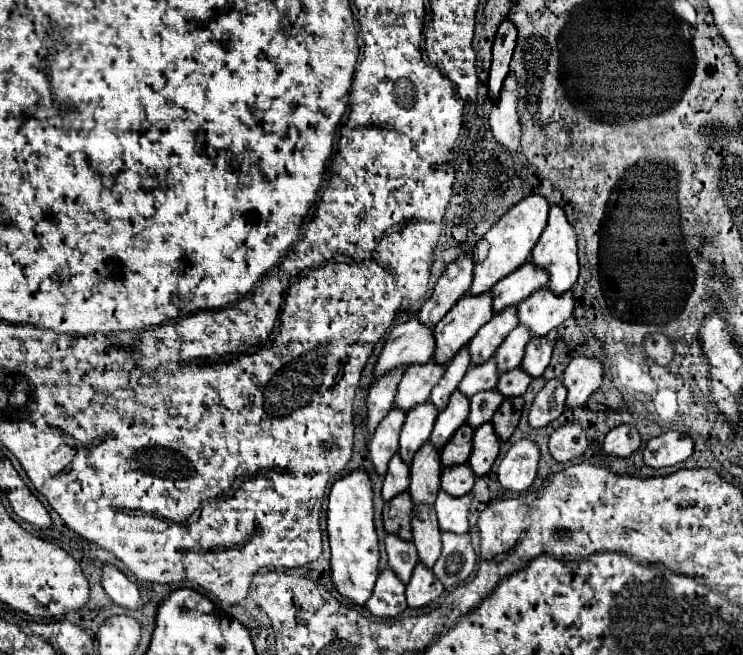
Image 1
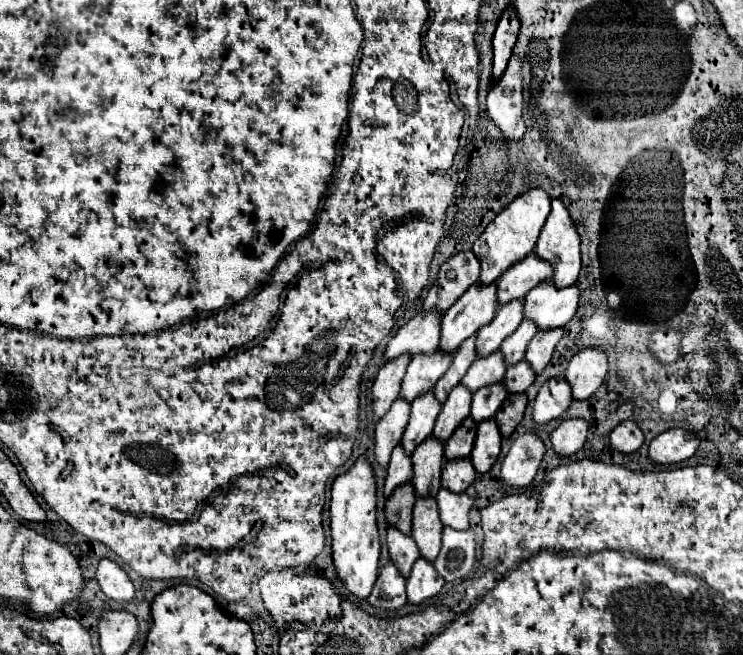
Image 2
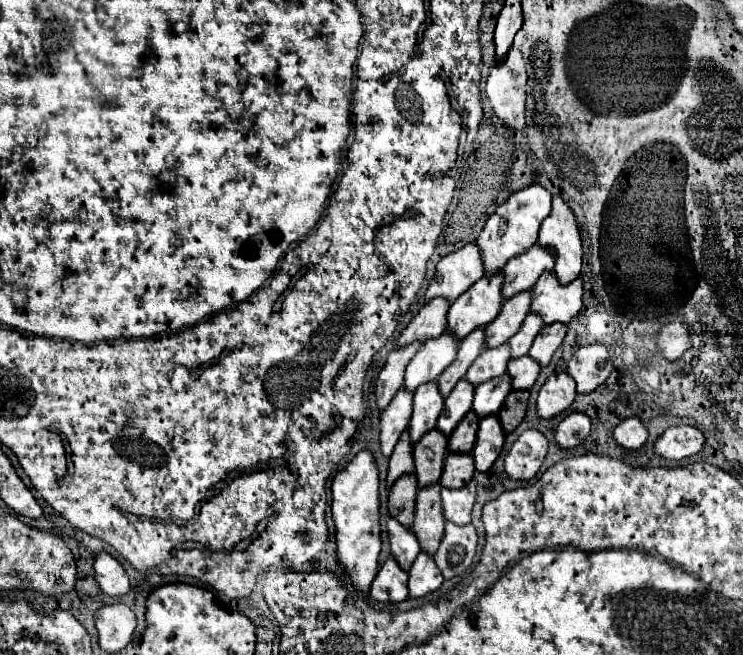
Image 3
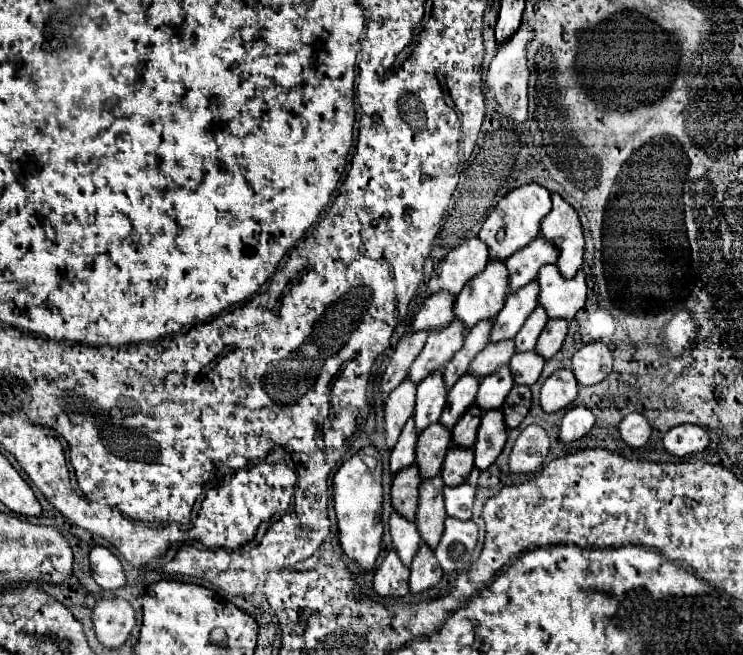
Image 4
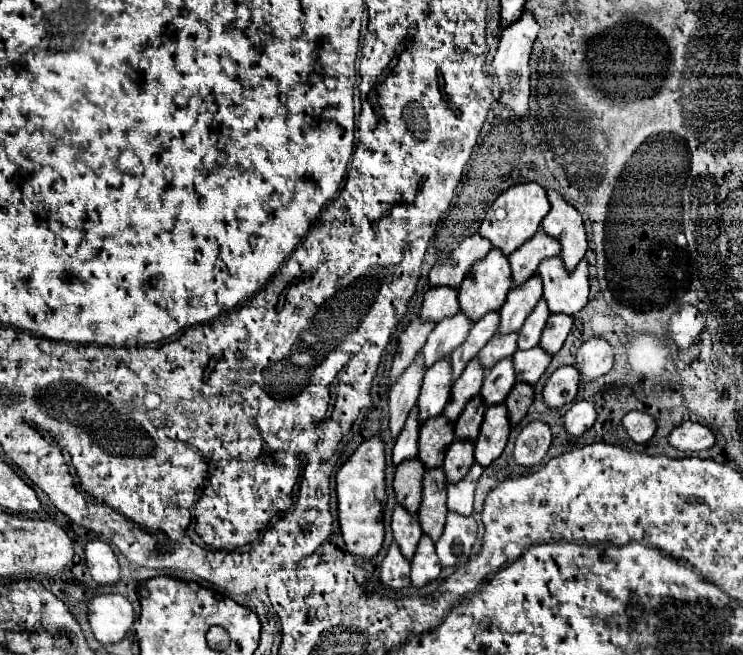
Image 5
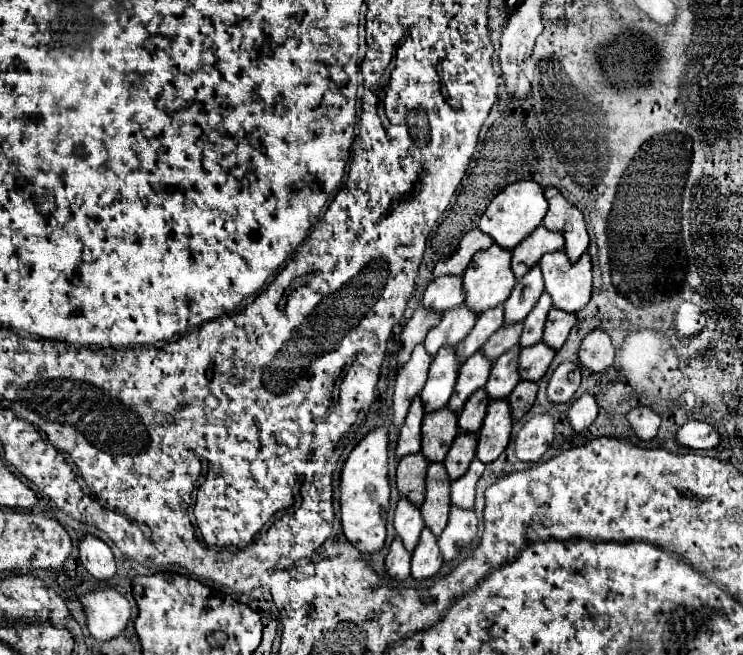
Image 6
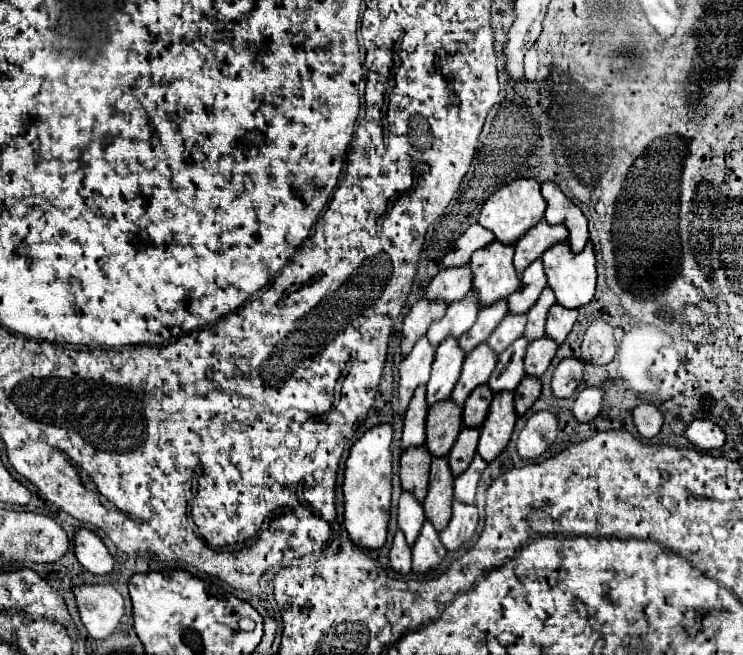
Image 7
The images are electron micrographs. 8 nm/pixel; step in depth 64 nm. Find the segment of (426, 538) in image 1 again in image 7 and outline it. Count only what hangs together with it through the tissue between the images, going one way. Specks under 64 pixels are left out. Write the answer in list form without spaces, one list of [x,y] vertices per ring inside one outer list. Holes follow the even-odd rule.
[[[432,458],[428,496],[422,502],[426,518],[434,524],[436,532],[442,532],[450,522],[450,506],[452,506],[452,484],[454,476],[448,468],[448,458]]]

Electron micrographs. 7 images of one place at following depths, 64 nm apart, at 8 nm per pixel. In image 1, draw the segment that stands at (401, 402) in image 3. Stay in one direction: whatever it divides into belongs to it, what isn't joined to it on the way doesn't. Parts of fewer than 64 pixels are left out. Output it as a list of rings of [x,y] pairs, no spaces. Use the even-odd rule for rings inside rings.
[[[392,408],[390,414],[378,424],[376,434],[370,440],[370,446],[368,446],[370,460],[380,478],[386,474],[390,458],[398,452],[398,436],[400,436],[402,424],[404,424],[404,412],[398,412],[398,408]]]

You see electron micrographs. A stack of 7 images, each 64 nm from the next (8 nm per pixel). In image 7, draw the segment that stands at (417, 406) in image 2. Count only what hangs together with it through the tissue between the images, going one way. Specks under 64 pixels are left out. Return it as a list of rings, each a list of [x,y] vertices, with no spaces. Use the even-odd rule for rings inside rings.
[[[444,340],[436,350],[436,358],[432,364],[432,374],[426,386],[426,402],[434,406],[450,398],[452,388],[456,386],[464,362],[464,352],[460,352],[458,340]]]

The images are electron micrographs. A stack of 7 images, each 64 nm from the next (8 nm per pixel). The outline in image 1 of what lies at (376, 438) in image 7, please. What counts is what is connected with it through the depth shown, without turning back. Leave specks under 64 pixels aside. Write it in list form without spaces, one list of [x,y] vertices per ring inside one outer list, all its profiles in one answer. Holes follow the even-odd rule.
[[[356,470],[332,484],[328,496],[328,538],[330,538],[330,578],[340,596],[362,606],[372,596],[378,578],[378,536],[374,530],[372,484],[364,470]]]

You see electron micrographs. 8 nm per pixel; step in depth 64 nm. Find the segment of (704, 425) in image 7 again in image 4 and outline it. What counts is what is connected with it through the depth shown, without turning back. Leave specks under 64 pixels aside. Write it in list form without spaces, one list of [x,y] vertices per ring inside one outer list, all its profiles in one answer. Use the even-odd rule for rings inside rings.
[[[696,424],[674,426],[666,432],[666,436],[662,440],[664,450],[672,456],[678,456],[678,458],[702,452],[708,446],[708,442],[710,442],[708,432]]]

